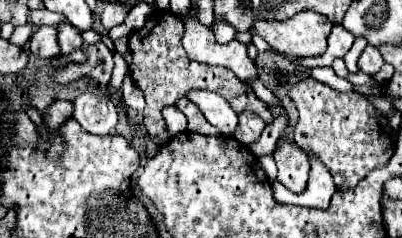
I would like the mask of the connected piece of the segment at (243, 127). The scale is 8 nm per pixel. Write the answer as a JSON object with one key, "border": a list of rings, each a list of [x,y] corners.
{"border":[[[243,111],[243,113],[239,113],[239,123],[237,123],[233,137],[243,145],[251,145],[253,141],[259,139],[263,127],[265,127],[265,123],[261,117],[255,117],[255,113],[251,113],[251,111]]]}

